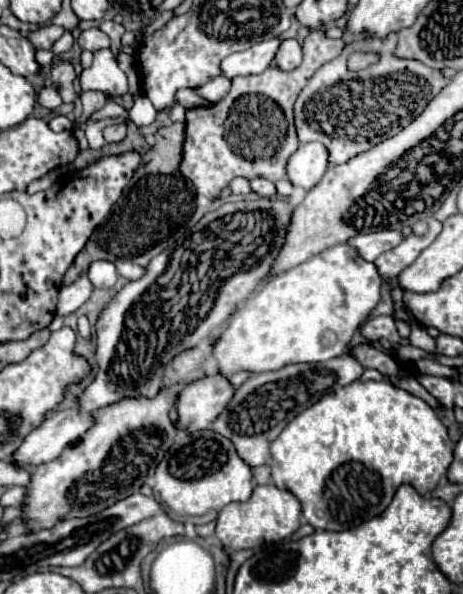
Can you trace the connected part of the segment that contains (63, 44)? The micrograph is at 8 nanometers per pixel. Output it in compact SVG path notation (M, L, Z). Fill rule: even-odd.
M66 31L66 33L52 45L52 51L54 51L56 55L62 55L62 53L66 53L66 51L72 47L72 43L74 43L74 37L72 37L70 31Z

